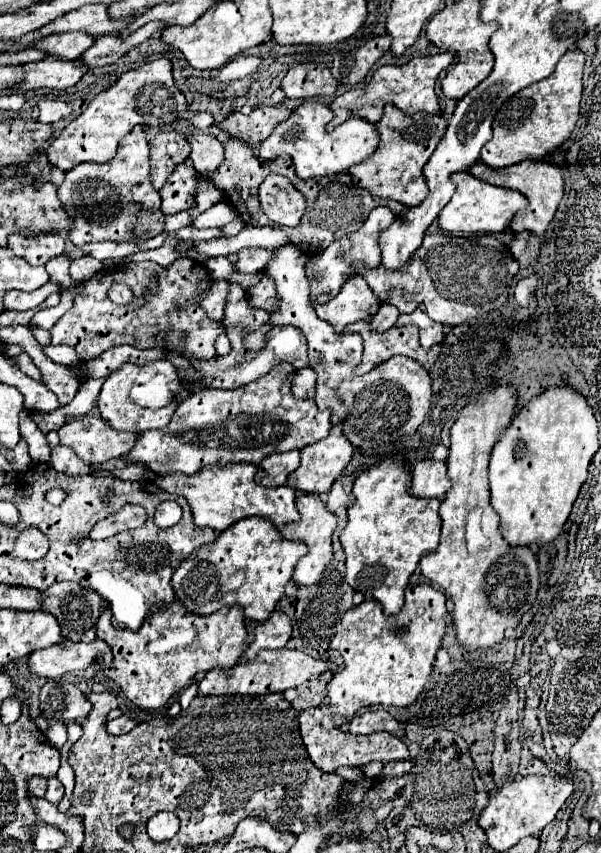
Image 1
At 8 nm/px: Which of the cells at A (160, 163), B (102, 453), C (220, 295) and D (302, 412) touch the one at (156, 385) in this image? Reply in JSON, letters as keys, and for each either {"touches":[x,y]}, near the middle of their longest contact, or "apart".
{"A":"apart","B":{"touches":[117,429]},"C":"apart","D":{"touches":[168,422]}}

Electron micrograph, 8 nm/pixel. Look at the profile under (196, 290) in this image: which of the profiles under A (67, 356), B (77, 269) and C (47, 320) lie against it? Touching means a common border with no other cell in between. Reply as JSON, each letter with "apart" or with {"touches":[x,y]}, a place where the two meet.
{"A":{"touches":[70,347]},"B":{"touches":[92,276]},"C":{"touches":[64,312]}}

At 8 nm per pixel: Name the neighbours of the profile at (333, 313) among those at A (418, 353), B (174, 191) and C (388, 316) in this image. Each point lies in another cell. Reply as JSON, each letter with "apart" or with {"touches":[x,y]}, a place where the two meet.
{"A":{"touches":[354,322]},"B":"apart","C":{"touches":[376,312]}}

